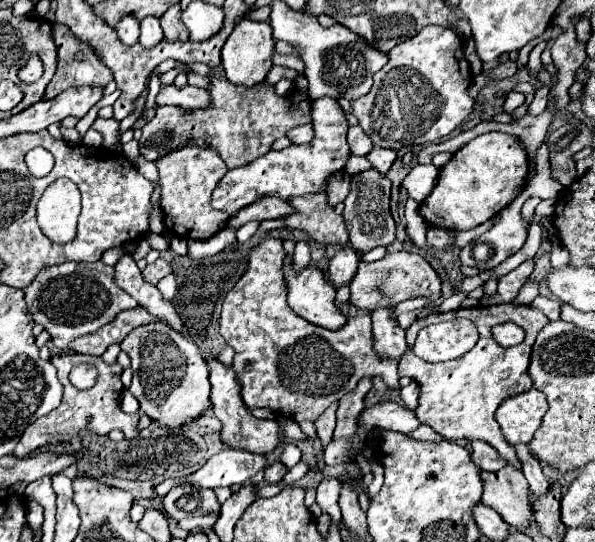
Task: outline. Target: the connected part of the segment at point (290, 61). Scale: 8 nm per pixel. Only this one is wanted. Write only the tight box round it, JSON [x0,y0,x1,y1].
[275,54,303,74]

